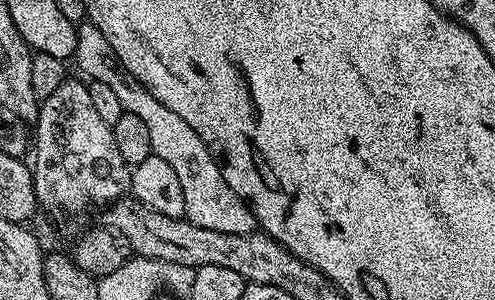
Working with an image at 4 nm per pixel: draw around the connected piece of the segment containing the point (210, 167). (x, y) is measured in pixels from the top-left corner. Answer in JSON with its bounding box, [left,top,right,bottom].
[73,22,256,234]

